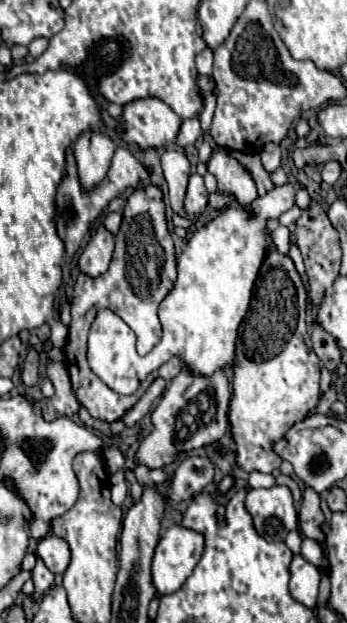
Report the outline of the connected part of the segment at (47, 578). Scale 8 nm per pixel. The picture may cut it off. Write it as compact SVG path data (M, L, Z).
M37 559L37 565L33 569L33 583L35 583L35 591L31 597L35 599L35 605L39 605L43 595L53 587L53 573L41 563L41 559Z

